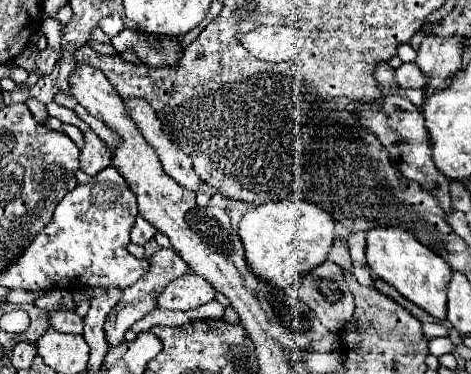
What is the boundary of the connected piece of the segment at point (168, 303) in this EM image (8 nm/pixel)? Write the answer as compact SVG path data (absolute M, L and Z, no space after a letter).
M186 273L180 279L172 281L158 297L158 307L170 311L188 311L204 303L210 303L216 295L216 289L196 273Z

